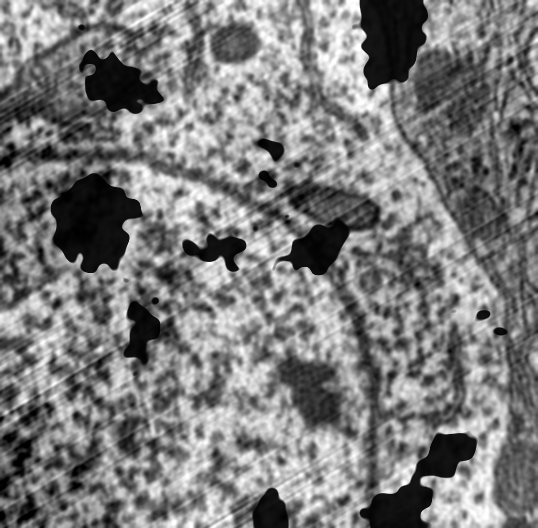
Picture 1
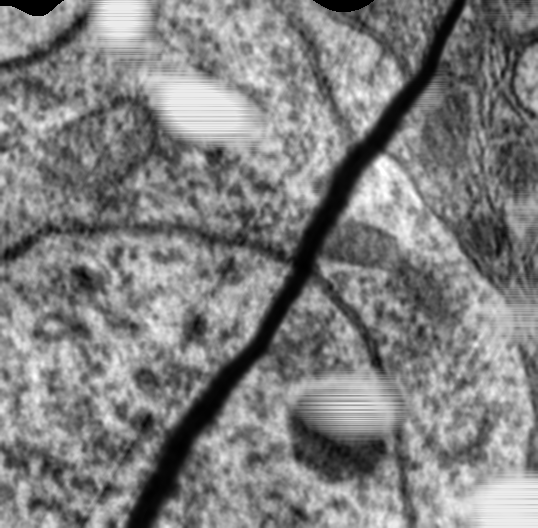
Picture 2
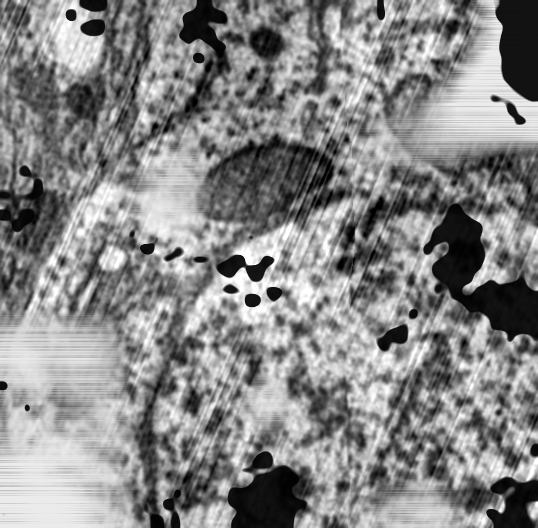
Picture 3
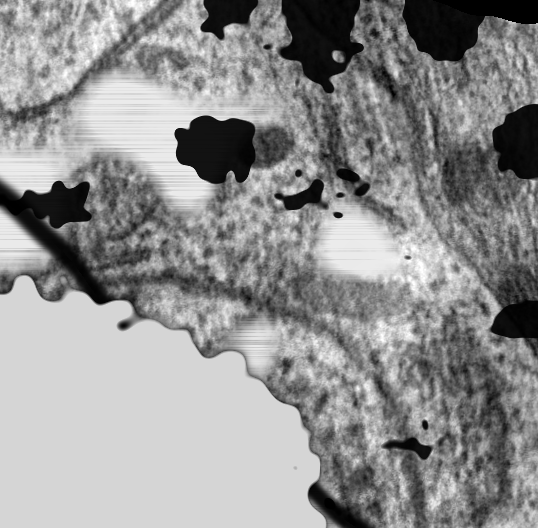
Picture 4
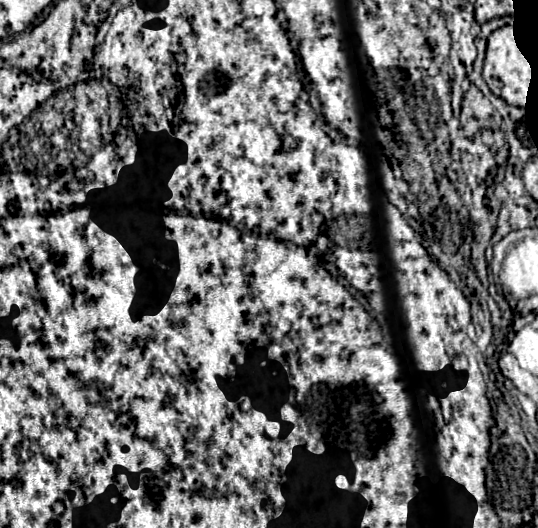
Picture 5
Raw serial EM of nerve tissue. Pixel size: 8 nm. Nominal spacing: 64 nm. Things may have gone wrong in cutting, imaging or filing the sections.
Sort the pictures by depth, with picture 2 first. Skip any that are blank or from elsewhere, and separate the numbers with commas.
2, 5, 1, 4, 3

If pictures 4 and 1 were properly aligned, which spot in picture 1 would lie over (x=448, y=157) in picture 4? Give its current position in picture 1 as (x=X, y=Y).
(x=419, y=68)

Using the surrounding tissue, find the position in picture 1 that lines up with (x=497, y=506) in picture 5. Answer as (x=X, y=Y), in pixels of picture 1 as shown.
(x=502, y=499)

